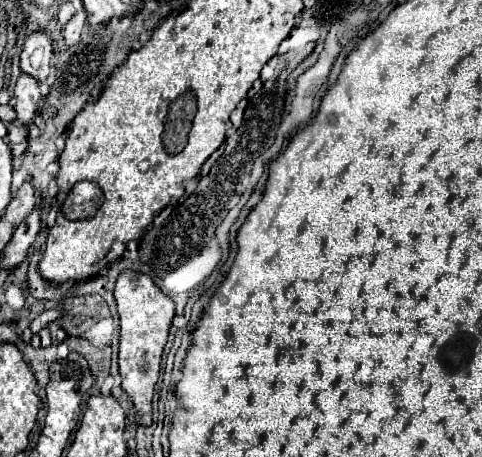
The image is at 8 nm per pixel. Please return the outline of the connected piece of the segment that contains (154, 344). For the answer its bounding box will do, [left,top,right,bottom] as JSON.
[114,271,174,415]

